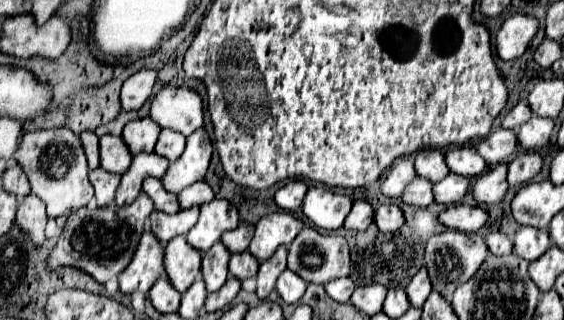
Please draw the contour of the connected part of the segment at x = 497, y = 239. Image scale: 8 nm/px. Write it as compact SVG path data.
M489 233L485 237L485 243L493 255L511 255L513 253L511 251L511 239L503 233Z

